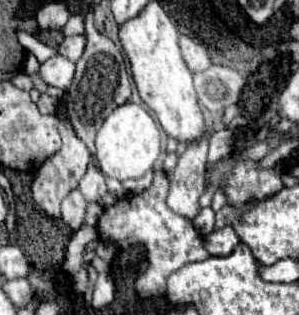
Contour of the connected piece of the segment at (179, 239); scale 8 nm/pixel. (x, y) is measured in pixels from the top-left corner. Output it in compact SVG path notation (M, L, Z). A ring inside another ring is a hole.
M155 171L153 185L145 189L139 195L129 195L119 199L115 205L105 207L103 215L99 217L97 229L101 235L101 241L111 243L119 249L125 249L129 245L143 245L147 255L147 269L139 275L135 275L135 291L139 299L149 299L149 297L165 297L167 293L167 277L181 269L187 263L193 261L203 261L209 257L207 249L203 247L203 237L201 233L193 227L189 219L183 215L173 213L165 199L169 191L169 181L163 175L163 171Z

